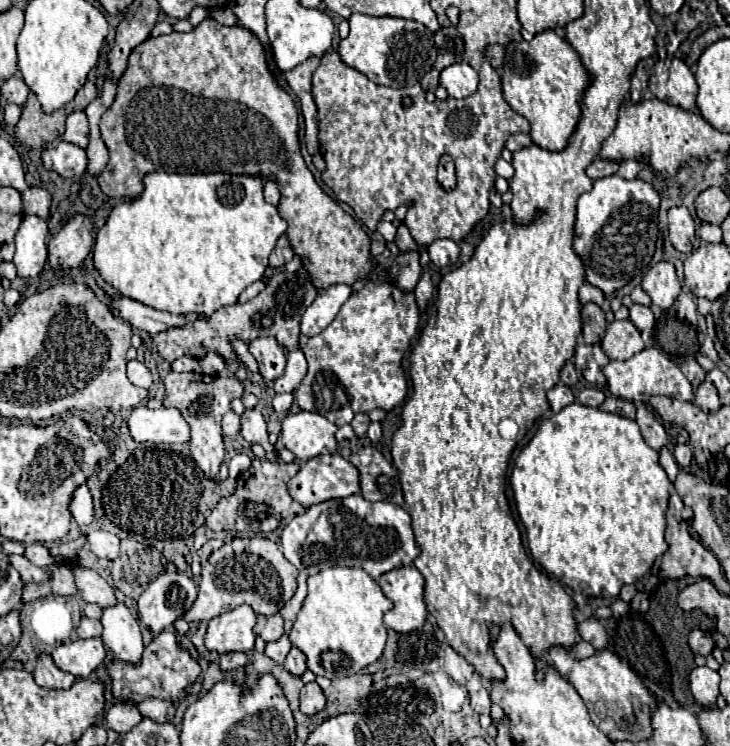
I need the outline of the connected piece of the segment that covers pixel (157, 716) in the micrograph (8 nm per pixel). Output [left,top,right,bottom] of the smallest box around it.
[137,698,176,723]

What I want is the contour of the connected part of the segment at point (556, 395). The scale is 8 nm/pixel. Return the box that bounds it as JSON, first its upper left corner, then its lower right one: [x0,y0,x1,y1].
[548,383,576,413]

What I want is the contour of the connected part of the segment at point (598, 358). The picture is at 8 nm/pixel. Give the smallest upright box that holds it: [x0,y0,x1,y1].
[574,343,610,385]

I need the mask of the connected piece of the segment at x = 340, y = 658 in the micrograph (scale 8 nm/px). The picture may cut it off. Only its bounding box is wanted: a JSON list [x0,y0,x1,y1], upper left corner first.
[290,567,392,679]

